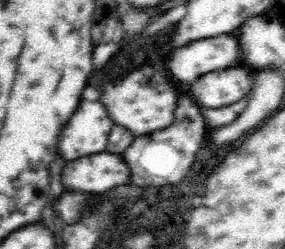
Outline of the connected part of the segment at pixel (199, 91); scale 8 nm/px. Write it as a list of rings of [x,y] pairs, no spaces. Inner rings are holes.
[[[242,67],[217,70],[204,74],[188,91],[201,108],[223,107],[249,96],[250,76],[251,73]]]

